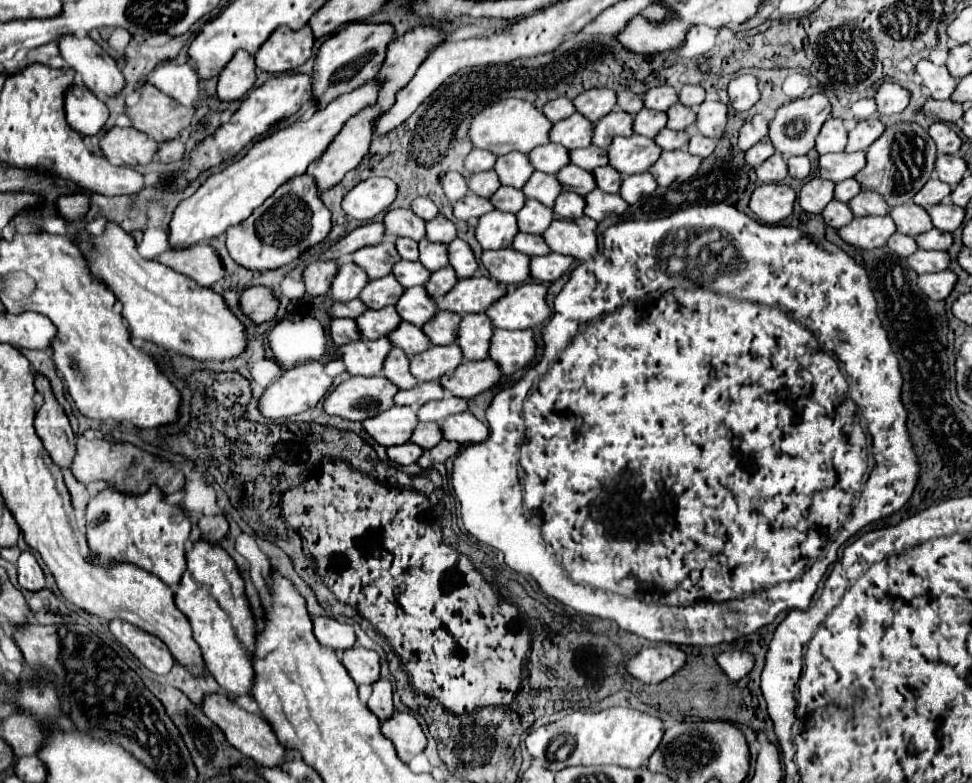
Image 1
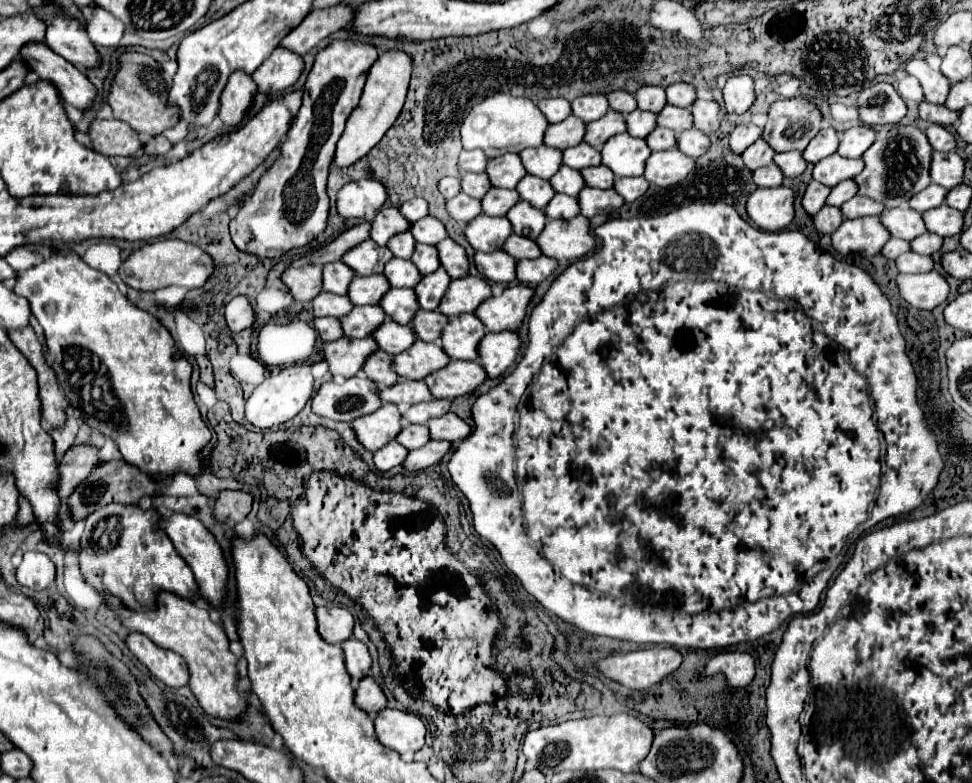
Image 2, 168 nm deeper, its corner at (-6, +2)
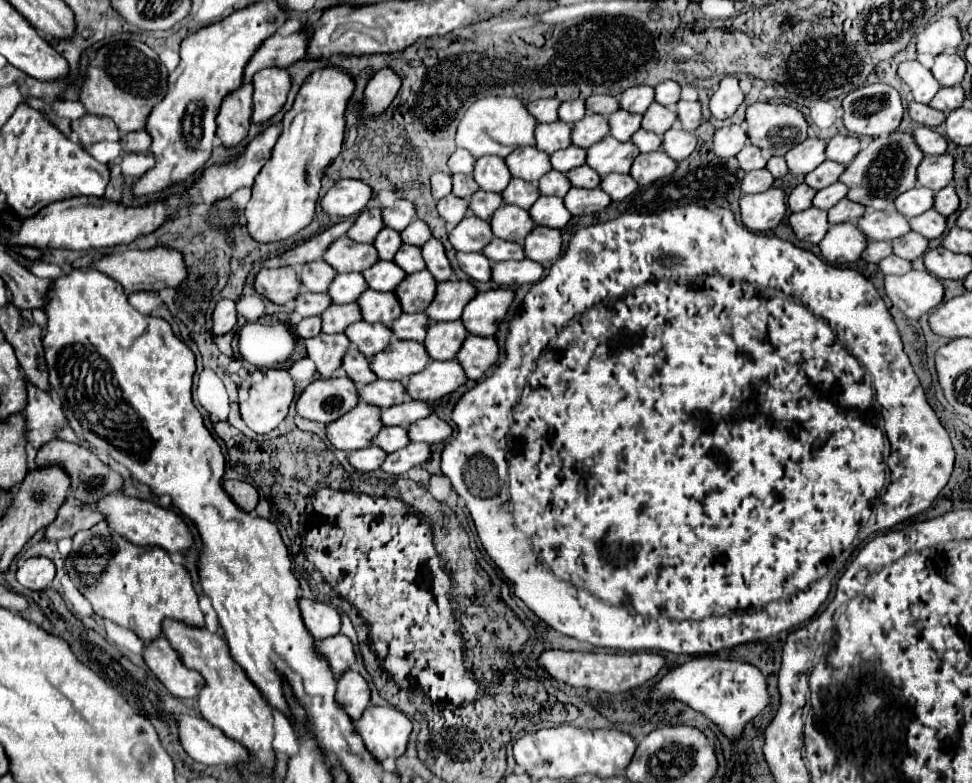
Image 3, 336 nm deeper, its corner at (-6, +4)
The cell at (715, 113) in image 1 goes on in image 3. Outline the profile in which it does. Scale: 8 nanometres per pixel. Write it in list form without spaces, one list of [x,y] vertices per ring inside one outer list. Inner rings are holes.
[[[680,100],[680,102],[674,106],[674,110],[676,110],[676,116],[678,116],[680,126],[682,126],[684,130],[694,132],[694,130],[700,126],[700,122],[702,122],[700,102],[684,102],[684,100]]]

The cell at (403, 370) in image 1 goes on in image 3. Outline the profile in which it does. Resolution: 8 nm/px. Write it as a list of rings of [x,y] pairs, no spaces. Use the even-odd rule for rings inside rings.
[[[356,346],[348,348],[348,354],[344,354],[344,364],[340,368],[344,368],[346,376],[352,378],[356,388],[362,388],[362,386],[376,380],[376,374],[372,374],[368,360],[356,350]]]

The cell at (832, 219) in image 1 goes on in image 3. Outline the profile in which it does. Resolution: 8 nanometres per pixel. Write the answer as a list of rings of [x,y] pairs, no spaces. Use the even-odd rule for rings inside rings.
[[[808,208],[804,212],[792,214],[788,222],[790,222],[790,226],[792,226],[792,230],[800,242],[818,244],[828,230],[826,212],[818,210],[818,208]]]

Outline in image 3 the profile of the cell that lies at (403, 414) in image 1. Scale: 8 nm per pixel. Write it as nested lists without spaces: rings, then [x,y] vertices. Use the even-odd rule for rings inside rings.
[[[358,402],[358,406],[344,414],[344,418],[338,418],[336,422],[330,422],[326,426],[326,438],[334,448],[354,452],[370,446],[372,436],[376,436],[380,428],[380,408],[366,402]]]

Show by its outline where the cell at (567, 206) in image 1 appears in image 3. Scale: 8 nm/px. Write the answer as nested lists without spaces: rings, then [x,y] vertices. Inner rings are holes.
[[[540,196],[532,204],[528,214],[532,216],[532,222],[536,226],[548,226],[548,228],[564,228],[570,220],[570,214],[564,208],[562,198],[556,196]]]

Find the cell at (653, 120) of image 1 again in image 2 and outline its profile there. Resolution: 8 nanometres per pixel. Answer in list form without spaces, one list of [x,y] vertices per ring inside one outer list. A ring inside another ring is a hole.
[[[634,110],[626,116],[628,124],[628,134],[636,138],[646,138],[648,132],[656,128],[656,114],[654,112],[644,112],[644,110]]]

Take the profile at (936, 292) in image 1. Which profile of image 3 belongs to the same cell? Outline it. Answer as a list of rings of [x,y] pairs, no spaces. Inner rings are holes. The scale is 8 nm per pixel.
[[[910,270],[904,276],[886,276],[884,288],[892,304],[898,306],[908,318],[920,318],[928,310],[936,308],[944,296],[940,280],[930,272],[918,270]]]

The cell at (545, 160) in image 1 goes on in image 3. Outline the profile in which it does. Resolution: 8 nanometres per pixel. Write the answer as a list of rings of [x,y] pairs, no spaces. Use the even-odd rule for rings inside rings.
[[[522,146],[516,148],[510,156],[504,158],[512,178],[522,178],[526,182],[536,182],[540,176],[552,170],[550,156],[540,152],[534,146]]]

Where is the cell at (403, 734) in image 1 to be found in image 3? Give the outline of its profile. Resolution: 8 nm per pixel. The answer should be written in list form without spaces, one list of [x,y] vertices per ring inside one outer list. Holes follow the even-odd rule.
[[[368,706],[354,726],[376,762],[402,756],[412,732],[410,718],[392,706]]]

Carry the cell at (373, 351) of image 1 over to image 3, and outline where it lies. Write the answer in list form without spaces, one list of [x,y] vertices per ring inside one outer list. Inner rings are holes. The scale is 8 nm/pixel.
[[[318,334],[316,338],[308,338],[304,344],[308,358],[314,360],[318,372],[324,378],[330,378],[330,374],[340,368],[342,356],[350,346],[344,334]]]

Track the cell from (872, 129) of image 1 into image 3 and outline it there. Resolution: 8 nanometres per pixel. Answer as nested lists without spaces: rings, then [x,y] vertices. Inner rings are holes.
[[[834,136],[826,144],[826,158],[840,162],[840,164],[850,164],[852,158],[860,152],[860,140],[856,136]]]

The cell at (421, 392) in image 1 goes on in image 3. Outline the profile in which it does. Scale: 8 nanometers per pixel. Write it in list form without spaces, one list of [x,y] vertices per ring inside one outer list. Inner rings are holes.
[[[376,380],[364,388],[358,390],[360,400],[378,406],[378,408],[390,408],[398,402],[404,402],[406,390],[400,382],[390,382],[390,380]]]

